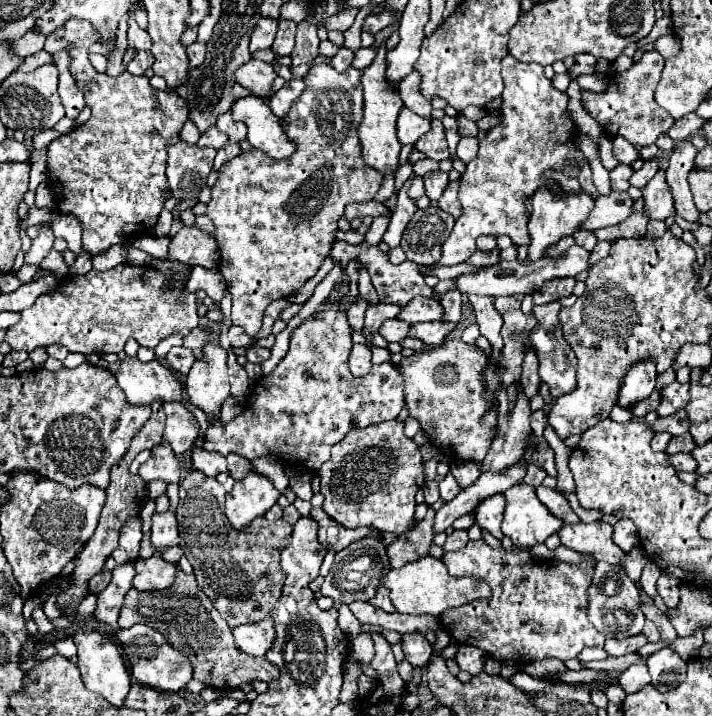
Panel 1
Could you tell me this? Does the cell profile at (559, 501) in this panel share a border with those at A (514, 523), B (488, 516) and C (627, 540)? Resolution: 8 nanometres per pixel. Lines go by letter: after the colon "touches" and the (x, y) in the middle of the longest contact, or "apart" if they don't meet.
A: touches (547, 506)
B: apart
C: apart

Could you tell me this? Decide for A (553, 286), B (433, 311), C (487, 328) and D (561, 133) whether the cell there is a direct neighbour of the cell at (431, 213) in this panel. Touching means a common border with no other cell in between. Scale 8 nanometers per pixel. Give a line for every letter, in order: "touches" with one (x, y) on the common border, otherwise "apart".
A: apart
B: apart
C: apart
D: touches (444, 241)

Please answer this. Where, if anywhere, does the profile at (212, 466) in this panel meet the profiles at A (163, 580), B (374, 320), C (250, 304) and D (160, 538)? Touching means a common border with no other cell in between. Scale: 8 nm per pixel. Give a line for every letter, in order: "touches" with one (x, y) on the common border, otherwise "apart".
A: apart
B: apart
C: apart
D: apart

